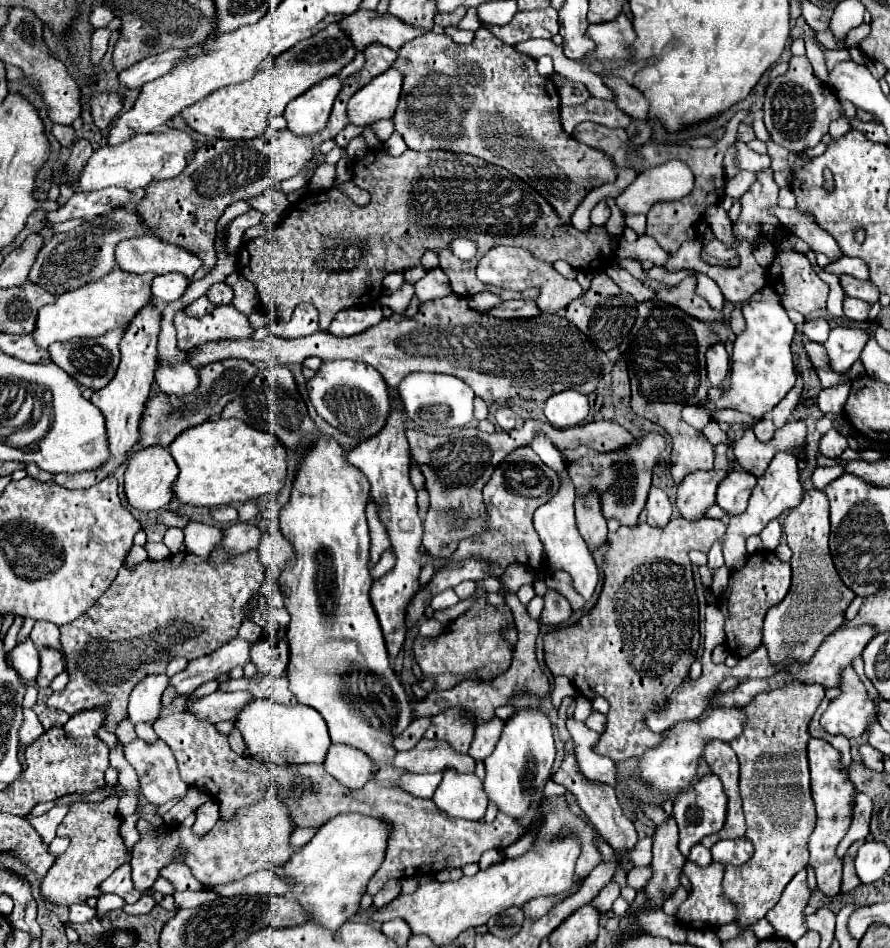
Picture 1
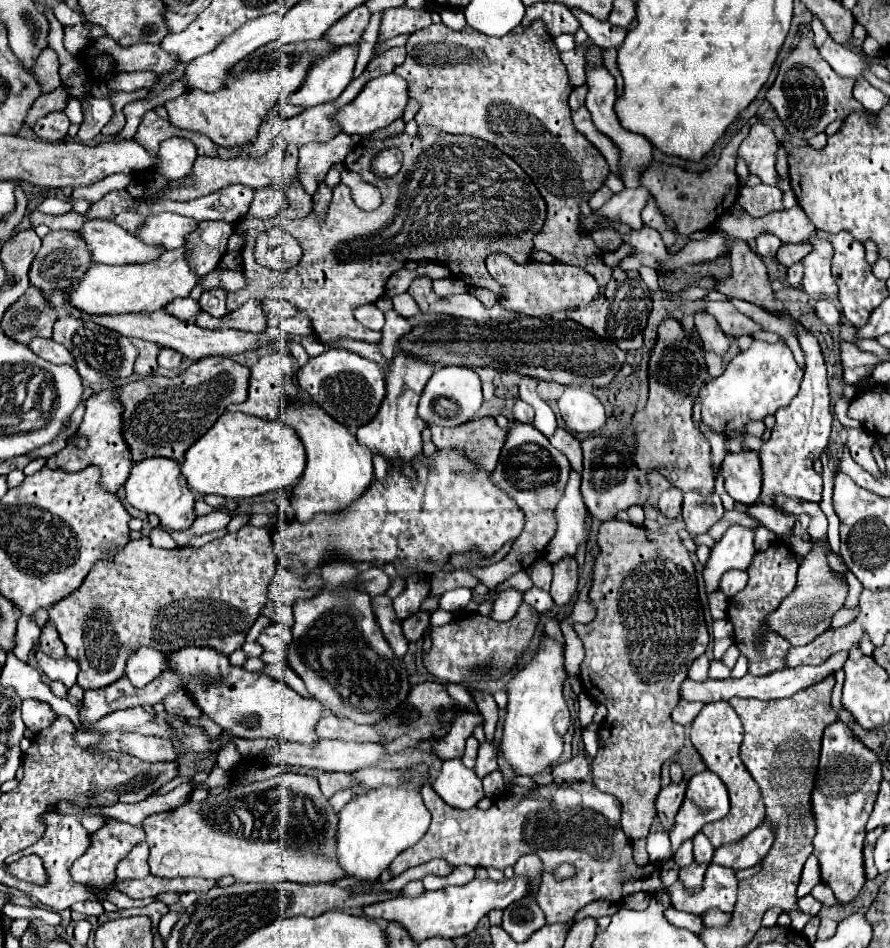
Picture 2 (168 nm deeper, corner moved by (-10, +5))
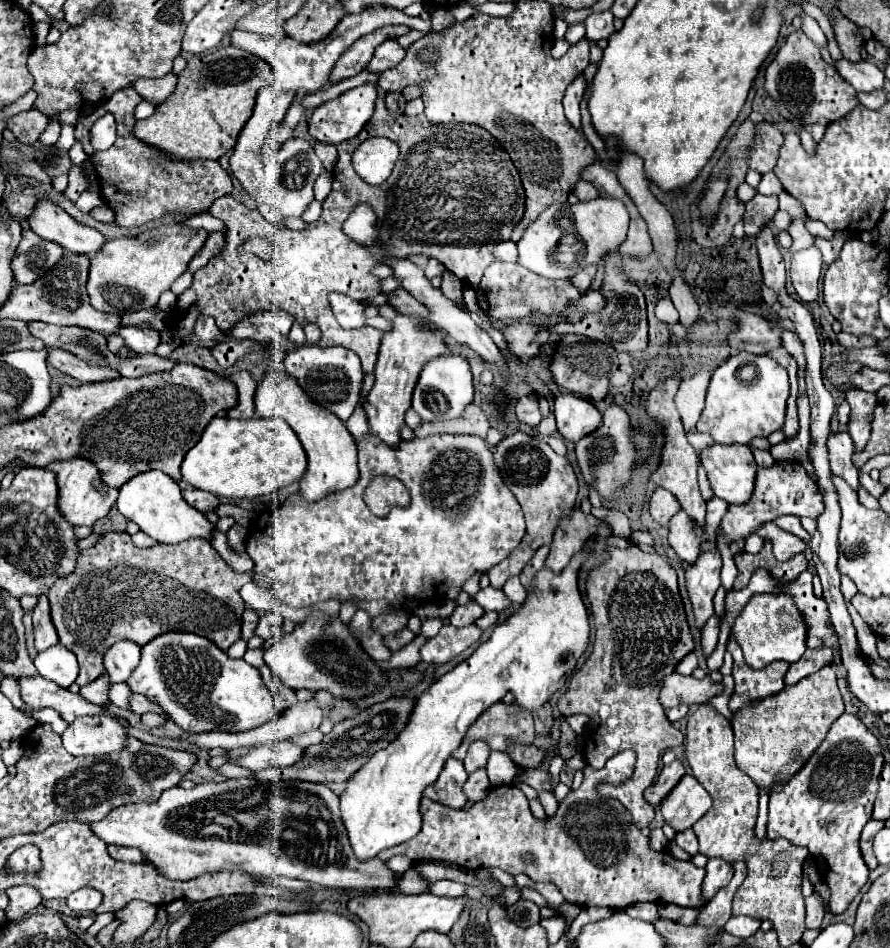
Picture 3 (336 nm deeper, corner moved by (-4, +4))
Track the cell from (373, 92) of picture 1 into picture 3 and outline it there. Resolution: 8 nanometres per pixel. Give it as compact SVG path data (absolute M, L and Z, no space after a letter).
M363 84L357 86L353 90L343 92L339 98L329 100L325 104L321 104L313 116L307 120L307 128L309 134L317 140L317 142L327 142L327 144L339 144L343 140L355 138L361 128L367 124L367 120L371 118L373 110L375 110L375 100L377 100L377 84Z

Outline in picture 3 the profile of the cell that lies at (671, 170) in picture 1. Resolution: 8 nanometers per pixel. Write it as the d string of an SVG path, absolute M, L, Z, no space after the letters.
M595 198L591 202L577 202L577 204L553 204L547 210L539 214L535 222L523 232L521 240L517 242L519 250L519 264L527 270L545 276L545 278L573 278L587 266L597 266L603 262L607 254L619 252L619 246L627 238L627 226L629 226L629 212L625 210L625 204L617 198Z

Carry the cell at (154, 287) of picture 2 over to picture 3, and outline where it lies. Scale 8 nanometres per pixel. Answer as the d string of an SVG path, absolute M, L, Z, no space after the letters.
M171 222L155 230L105 242L105 246L91 258L87 280L91 306L101 312L117 314L157 306L161 292L169 290L169 286L187 270L187 264L201 250L207 236L207 230L193 230L183 222Z

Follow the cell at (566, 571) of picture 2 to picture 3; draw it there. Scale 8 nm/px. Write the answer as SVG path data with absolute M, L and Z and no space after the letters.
M573 506L571 512L563 514L557 522L551 552L547 558L549 568L561 572L569 564L573 554L577 554L583 548L585 540L594 534L609 537L612 535L612 528L595 516L585 514L579 506Z

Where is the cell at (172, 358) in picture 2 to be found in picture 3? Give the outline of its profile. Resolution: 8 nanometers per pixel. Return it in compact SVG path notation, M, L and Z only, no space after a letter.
M137 324L137 326L125 326L119 330L119 336L123 338L123 342L139 352L139 354L153 354L155 348L161 342L159 330L151 328L149 324Z

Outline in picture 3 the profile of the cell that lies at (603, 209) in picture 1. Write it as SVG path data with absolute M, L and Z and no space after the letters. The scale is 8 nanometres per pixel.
M579 180L575 186L573 186L573 194L579 198L579 200L593 200L593 198L597 198L599 196L599 192L595 190L595 186L593 184L589 184L589 182L583 182L583 180Z

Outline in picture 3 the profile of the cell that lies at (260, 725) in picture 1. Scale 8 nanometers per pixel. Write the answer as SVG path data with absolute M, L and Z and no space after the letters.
M165 632L153 638L153 642L147 642L141 648L141 662L137 670L133 670L133 674L125 680L125 684L129 686L131 692L143 694L145 698L161 706L161 710L165 710L169 720L173 720L185 732L213 732L213 730L245 732L271 720L277 708L279 710L287 708L283 700L275 698L269 692L255 666L247 664L243 658L237 660L229 658L223 650L217 650L217 646L213 646L209 638L199 638L197 634L189 632Z

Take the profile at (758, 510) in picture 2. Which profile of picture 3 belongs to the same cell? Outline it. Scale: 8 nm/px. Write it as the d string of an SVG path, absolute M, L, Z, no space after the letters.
M783 516L783 518L777 518L775 524L777 524L779 528L783 528L783 530L787 530L787 532L793 532L795 536L799 536L799 538L805 540L805 542L809 542L809 538L811 538L811 534L801 526L801 520L799 520L797 516Z

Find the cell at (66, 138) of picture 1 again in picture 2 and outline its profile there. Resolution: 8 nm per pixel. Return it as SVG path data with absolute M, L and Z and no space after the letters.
M55 111L55 113L49 113L43 119L39 119L33 125L33 131L43 141L63 141L67 137L69 125L71 125L71 121L67 119L67 115L61 111Z

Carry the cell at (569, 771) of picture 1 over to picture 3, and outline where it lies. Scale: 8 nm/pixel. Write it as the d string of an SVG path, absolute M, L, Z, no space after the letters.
M541 768L537 770L523 770L519 774L519 780L529 784L531 788L535 788L537 792L545 792L545 790L551 790L551 782L549 782L549 774Z

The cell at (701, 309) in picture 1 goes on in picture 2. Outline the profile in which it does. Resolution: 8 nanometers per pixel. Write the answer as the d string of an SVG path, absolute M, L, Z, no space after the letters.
M703 299L703 309L705 313L711 313L721 331L727 335L727 337L741 337L741 335L751 335L755 331L759 331L761 327L751 321L747 315L739 313L729 301L711 301L711 299Z

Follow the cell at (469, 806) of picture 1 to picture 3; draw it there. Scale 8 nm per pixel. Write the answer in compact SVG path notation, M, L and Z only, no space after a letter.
M449 758L437 778L435 784L427 786L423 796L441 802L451 808L463 808L467 804L467 798L463 794L463 784L467 780L467 772L463 768L463 762L457 758Z

